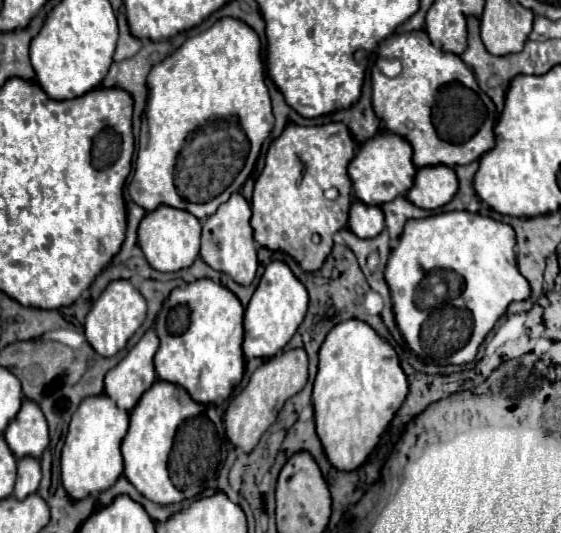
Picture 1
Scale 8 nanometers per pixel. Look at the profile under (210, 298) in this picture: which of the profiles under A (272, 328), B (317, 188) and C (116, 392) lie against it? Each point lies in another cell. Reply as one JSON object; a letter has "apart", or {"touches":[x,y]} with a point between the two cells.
{"A":{"touches":[243,334]},"B":"apart","C":{"touches":[153,360]}}

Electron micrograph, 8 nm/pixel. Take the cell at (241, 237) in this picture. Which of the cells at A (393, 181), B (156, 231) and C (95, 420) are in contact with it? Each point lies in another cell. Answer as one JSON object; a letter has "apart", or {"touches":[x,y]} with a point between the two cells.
{"A":"apart","B":{"touches":[200,239]},"C":"apart"}

